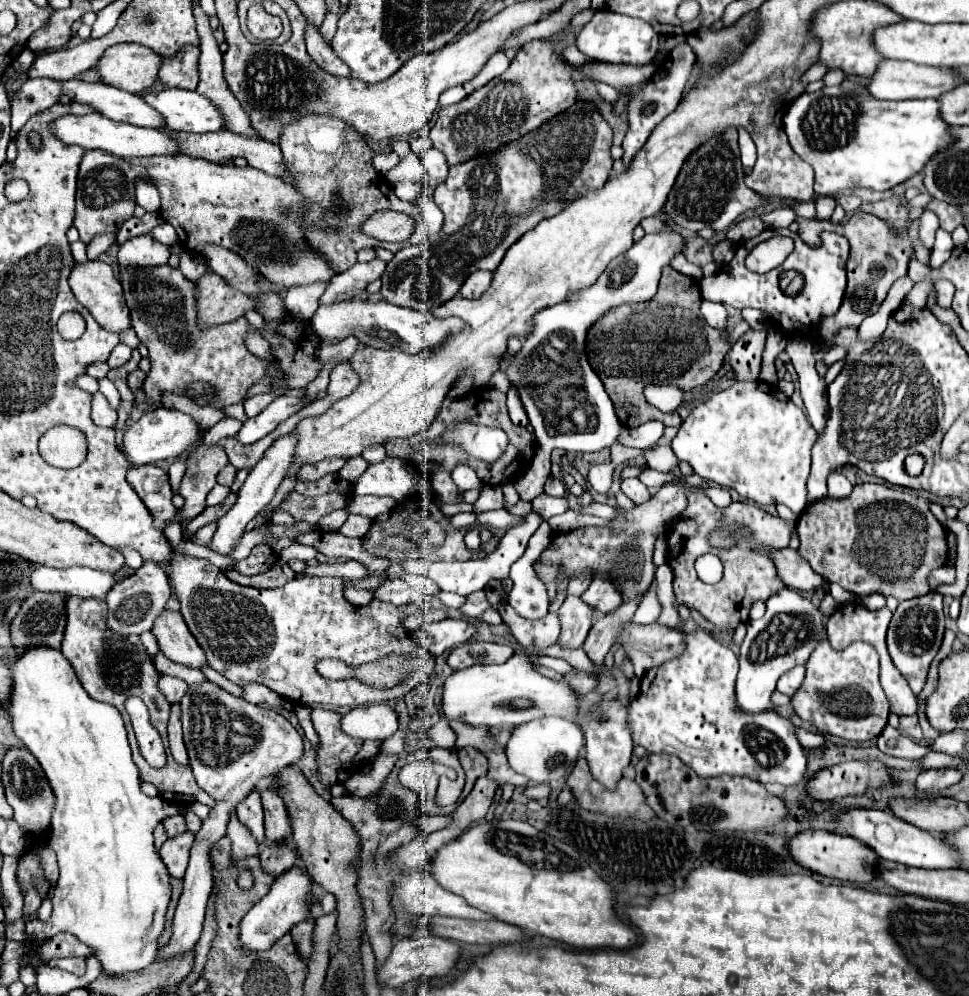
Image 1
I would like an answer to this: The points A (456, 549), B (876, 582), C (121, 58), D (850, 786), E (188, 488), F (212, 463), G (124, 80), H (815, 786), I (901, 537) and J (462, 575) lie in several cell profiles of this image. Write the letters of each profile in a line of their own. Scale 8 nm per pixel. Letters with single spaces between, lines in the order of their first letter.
A
B I
C G
D H
E F
J

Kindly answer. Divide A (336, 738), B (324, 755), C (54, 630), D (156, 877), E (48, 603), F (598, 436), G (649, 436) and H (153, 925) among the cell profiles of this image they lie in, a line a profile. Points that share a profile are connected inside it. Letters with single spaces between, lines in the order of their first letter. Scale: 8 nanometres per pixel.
A B
C E
D H
F
G

